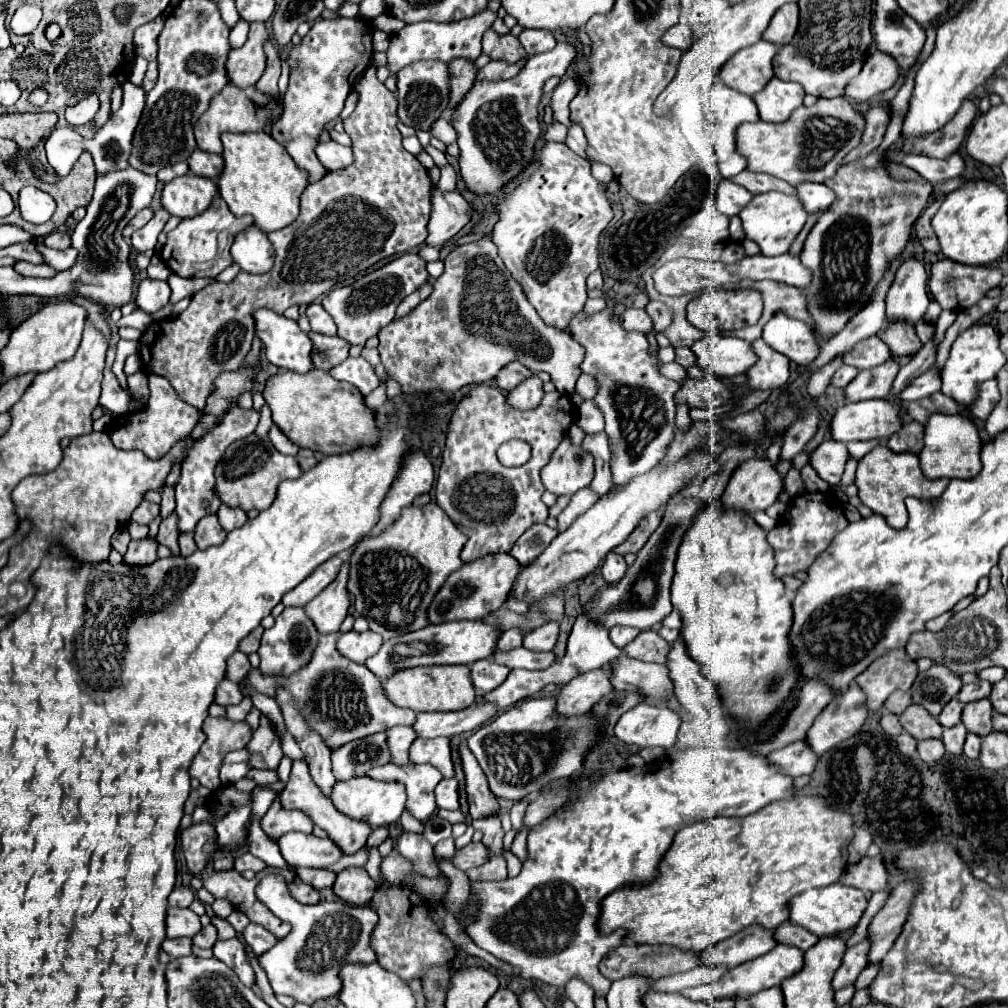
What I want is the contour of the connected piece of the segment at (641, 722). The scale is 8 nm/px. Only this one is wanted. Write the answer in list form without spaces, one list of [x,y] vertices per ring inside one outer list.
[[[642,702],[628,710],[614,726],[614,736],[638,748],[672,748],[680,730],[680,716],[666,706]]]

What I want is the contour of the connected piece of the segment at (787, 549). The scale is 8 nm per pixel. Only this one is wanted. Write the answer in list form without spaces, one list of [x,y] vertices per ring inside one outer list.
[[[798,494],[796,498],[790,500],[788,512],[784,514],[786,524],[776,524],[768,532],[768,542],[776,552],[776,568],[774,574],[778,578],[786,574],[794,574],[798,570],[808,570],[808,566],[814,562],[814,558],[824,552],[832,538],[842,532],[848,524],[844,512],[838,510],[836,500],[824,494]]]

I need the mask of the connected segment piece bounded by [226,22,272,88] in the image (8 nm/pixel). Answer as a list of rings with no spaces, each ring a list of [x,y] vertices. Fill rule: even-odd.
[[[254,22],[250,24],[250,32],[248,32],[248,40],[244,42],[244,46],[234,48],[228,54],[228,78],[234,86],[238,88],[248,88],[254,86],[264,68],[266,68],[266,54],[264,54],[264,44],[270,40],[270,32],[266,30],[266,26],[262,22]]]

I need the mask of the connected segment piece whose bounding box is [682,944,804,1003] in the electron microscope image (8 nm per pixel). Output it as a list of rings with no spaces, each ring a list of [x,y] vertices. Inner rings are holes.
[[[776,944],[776,948],[772,948],[770,952],[766,952],[764,956],[758,956],[750,962],[744,962],[732,970],[728,970],[718,982],[712,984],[702,984],[702,986],[694,986],[694,988],[686,988],[682,990],[682,994],[690,1000],[702,1000],[702,1002],[712,1003],[714,1000],[730,998],[736,994],[754,994],[772,986],[778,986],[784,978],[794,976],[804,964],[804,952],[800,948],[794,946],[786,946],[786,944]]]

